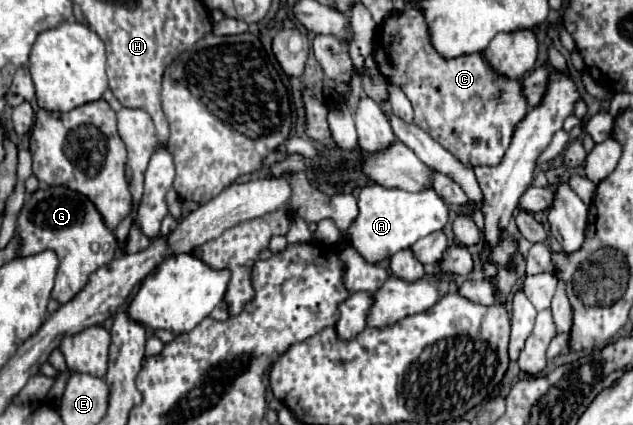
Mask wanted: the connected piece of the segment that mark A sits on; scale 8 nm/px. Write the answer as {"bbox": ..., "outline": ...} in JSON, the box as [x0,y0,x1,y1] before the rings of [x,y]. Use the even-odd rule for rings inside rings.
{"bbox":[348,184,448,264],"outline":[[[368,184],[358,194],[358,210],[360,214],[356,216],[356,222],[352,222],[352,230],[348,230],[348,240],[362,258],[376,264],[410,248],[416,240],[442,230],[448,222],[448,206],[438,198],[434,188],[424,192],[406,192]]]}

